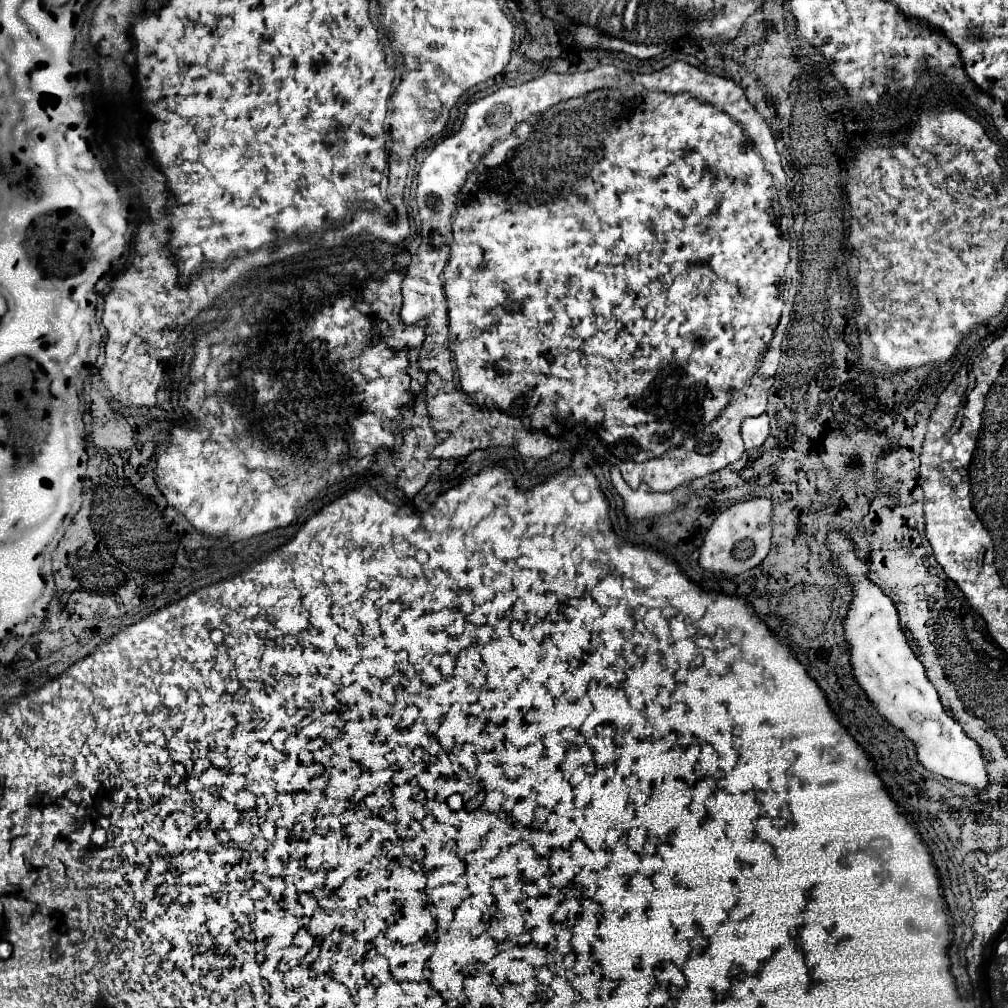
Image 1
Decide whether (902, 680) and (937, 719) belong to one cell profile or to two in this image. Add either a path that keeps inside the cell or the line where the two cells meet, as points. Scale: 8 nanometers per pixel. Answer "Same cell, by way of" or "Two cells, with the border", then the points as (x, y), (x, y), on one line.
Same cell, by way of (907, 696)

